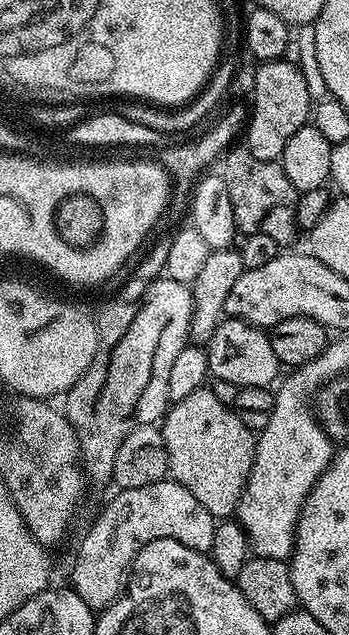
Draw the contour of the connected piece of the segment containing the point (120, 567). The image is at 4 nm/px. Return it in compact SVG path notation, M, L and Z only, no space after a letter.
M168 477L153 485L141 485L141 489L122 489L107 503L107 508L91 523L91 528L79 543L75 564L71 567L70 586L98 613L122 595L129 578L129 568L137 553L149 541L172 539L181 541L194 551L210 552L217 522L214 515L189 493L180 483Z

